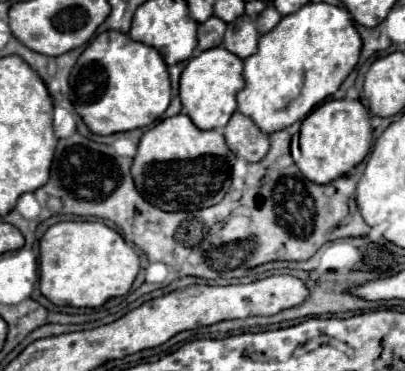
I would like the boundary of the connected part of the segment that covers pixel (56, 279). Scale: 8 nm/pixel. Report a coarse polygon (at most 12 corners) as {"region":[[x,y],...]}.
{"region":[[101,222],[39,242],[41,294],[99,308],[125,296],[137,252]]}

